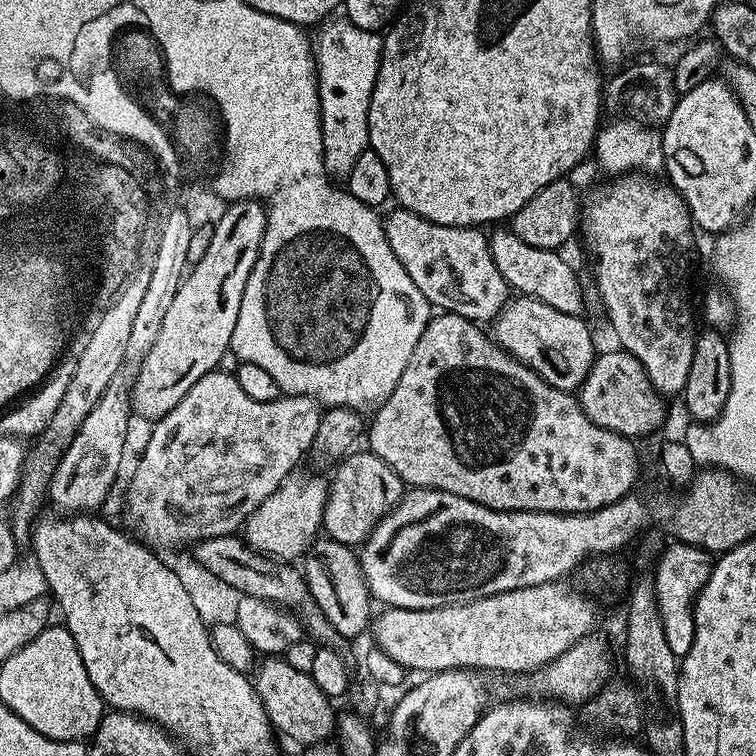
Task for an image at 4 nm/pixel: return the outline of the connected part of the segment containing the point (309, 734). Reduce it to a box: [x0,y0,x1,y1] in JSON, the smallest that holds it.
[254,658,337,746]

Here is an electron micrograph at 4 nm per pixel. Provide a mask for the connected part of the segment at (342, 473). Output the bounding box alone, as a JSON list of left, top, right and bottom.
[323,450,406,548]

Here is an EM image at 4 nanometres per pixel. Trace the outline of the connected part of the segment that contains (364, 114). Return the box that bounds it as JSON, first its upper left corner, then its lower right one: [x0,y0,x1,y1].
[314,18,384,182]

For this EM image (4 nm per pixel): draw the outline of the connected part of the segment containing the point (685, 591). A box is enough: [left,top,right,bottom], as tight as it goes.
[655,542,710,658]

